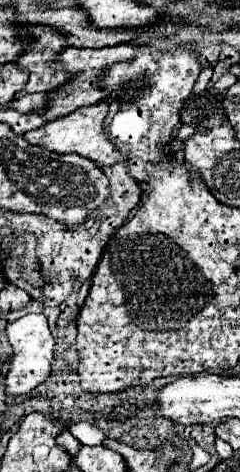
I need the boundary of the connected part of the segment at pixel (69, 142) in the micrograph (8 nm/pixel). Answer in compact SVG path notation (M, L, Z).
M99 102L95 106L85 106L85 108L77 108L73 114L67 114L63 118L51 120L51 130L45 132L45 128L37 128L25 134L25 138L31 144L41 144L47 146L49 150L55 150L59 154L79 154L85 156L89 160L93 160L97 166L113 166L117 162L127 160L125 152L119 152L117 148L113 148L113 144L107 140L105 128L103 128L103 120L109 112L109 102Z

